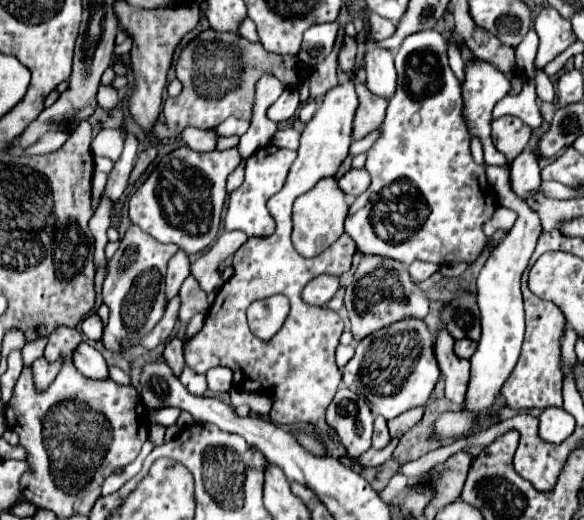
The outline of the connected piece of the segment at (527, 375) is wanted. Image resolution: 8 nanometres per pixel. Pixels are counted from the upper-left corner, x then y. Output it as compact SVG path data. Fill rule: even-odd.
M528 272L522 278L524 292L524 310L526 310L526 336L522 344L520 358L510 374L510 378L502 386L504 404L512 410L532 410L532 408L548 408L562 406L562 364L560 364L560 340L564 336L566 318L562 310L554 302L546 302L534 296L526 284Z

